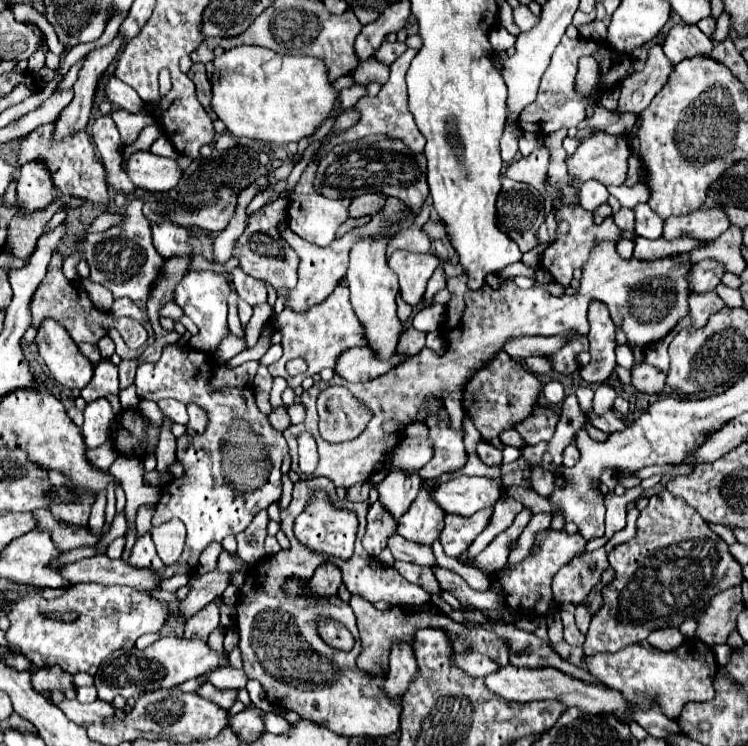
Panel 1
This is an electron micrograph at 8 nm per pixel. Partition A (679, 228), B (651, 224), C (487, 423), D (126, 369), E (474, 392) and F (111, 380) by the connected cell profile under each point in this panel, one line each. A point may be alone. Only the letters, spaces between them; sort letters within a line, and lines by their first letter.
A
B
C E
D
F

